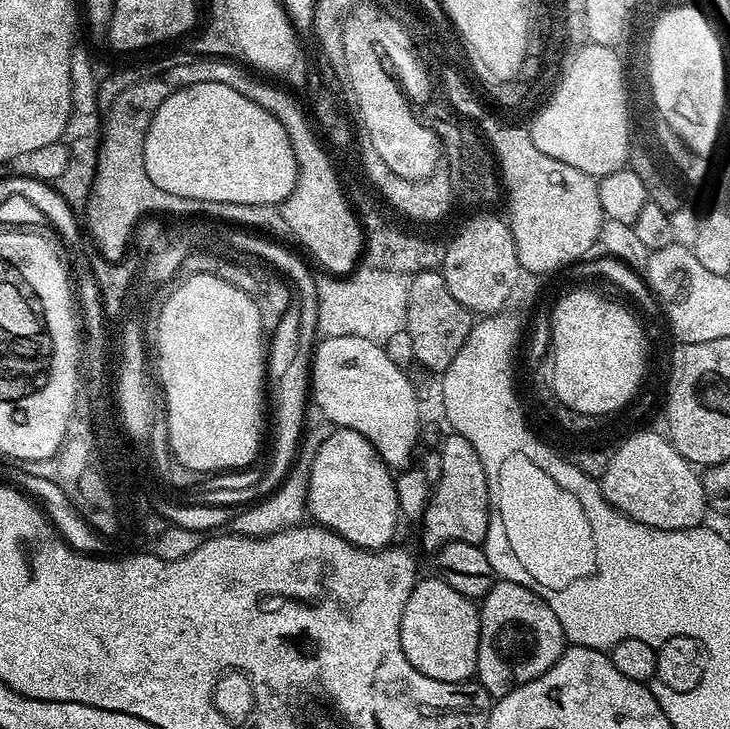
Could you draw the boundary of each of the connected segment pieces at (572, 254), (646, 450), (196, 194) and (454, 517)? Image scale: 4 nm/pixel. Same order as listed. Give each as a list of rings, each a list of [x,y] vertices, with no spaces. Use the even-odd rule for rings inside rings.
[[[503,130],[490,143],[490,152],[498,165],[503,195],[508,195],[506,219],[508,228],[512,231],[521,269],[525,272],[544,274],[556,272],[575,260],[583,261],[586,252],[597,245],[600,226],[606,219],[598,202],[596,180],[582,170],[574,170],[574,166],[566,166],[566,162],[558,158],[550,158],[550,154],[542,154],[542,150],[532,146],[524,132]]]
[[[657,435],[638,436],[630,440],[619,455],[610,463],[606,474],[598,481],[606,502],[613,508],[631,518],[634,522],[645,524],[658,530],[686,530],[698,528],[705,523],[704,515],[709,515],[708,499],[704,493],[704,482],[701,473],[673,446],[668,437],[658,438]]]
[[[199,82],[198,85],[186,86],[174,94],[170,94],[157,112],[153,114],[149,124],[148,133],[145,135],[145,168],[154,186],[161,187],[167,194],[178,194],[182,198],[201,199],[202,202],[230,202],[245,203],[248,206],[258,204],[281,205],[285,198],[295,190],[295,182],[298,179],[298,166],[295,162],[294,150],[291,149],[290,138],[282,122],[274,114],[255,104],[250,98],[244,97],[237,90],[217,82]]]
[[[448,434],[438,449],[442,456],[442,478],[431,489],[422,527],[436,542],[461,540],[483,545],[488,533],[488,479],[482,461],[464,436]]]

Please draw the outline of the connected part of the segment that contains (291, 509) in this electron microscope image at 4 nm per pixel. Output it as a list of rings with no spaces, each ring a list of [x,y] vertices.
[[[312,406],[308,409],[306,417],[306,431],[302,436],[302,451],[298,459],[288,470],[283,482],[278,485],[274,491],[262,500],[257,500],[255,504],[237,511],[233,517],[230,528],[238,536],[269,536],[275,532],[280,532],[283,528],[295,528],[296,525],[305,523],[306,513],[308,511],[308,483],[310,482],[310,466],[318,446],[330,438],[333,430],[330,418],[322,414],[322,410]]]

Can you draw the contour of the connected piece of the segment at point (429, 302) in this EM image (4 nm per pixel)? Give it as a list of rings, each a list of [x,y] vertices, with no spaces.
[[[443,271],[417,272],[407,284],[406,331],[414,341],[415,363],[429,368],[435,374],[442,374],[448,369],[450,362],[454,362],[458,350],[462,350],[474,323],[473,313],[462,306],[462,302],[458,302],[454,294],[450,294],[450,286],[446,286]]]

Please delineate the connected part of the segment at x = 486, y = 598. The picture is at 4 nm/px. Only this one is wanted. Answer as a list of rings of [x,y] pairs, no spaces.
[[[497,579],[479,601],[478,611],[480,637],[475,679],[489,696],[499,698],[510,694],[518,686],[546,674],[560,660],[566,647],[562,626],[554,618],[554,610],[526,586]]]

